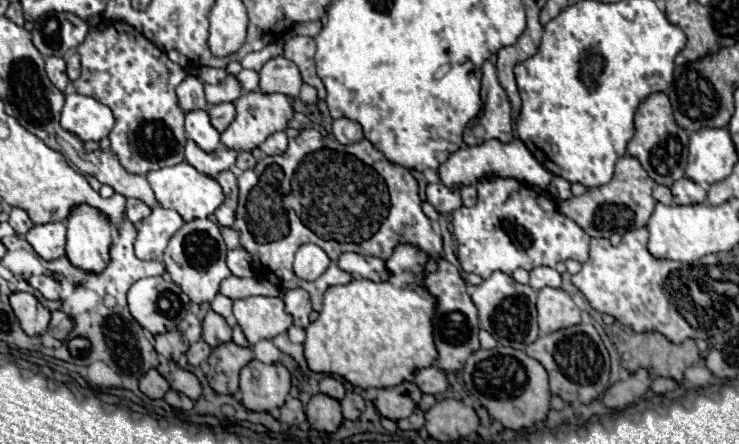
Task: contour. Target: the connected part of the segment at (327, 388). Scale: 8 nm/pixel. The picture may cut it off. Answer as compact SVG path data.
M326 375L322 381L320 381L320 393L326 393L326 395L330 395L330 397L334 397L334 399L344 399L344 383L342 383L342 379L336 379L336 377L332 377L332 375Z

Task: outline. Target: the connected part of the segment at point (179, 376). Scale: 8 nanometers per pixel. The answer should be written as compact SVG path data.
M172 369L166 379L168 379L168 383L170 383L170 387L174 391L184 393L192 401L196 401L200 397L200 393L202 393L202 385L200 385L198 377L194 373L186 371L186 369Z

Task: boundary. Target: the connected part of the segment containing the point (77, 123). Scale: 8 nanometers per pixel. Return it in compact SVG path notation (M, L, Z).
M72 93L66 95L60 123L82 141L100 141L108 137L110 129L114 127L114 115L110 107L102 105L100 101L80 93Z

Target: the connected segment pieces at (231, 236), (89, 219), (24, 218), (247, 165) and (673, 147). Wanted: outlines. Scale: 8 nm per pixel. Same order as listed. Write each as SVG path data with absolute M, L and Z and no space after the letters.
M222 227L220 231L222 231L222 237L224 237L228 249L234 249L234 247L240 245L240 243L238 243L238 241L240 241L240 233L238 233L236 229L232 229L232 227Z
M76 205L66 219L66 255L72 265L100 273L108 265L112 227L108 217L96 207Z
M14 207L14 209L10 211L8 223L12 225L12 229L14 229L18 235L26 235L28 229L32 229L32 225L34 225L32 219L30 219L30 215L28 215L26 211L18 209L18 207Z
M240 151L240 153L238 153L238 159L236 159L236 167L238 167L240 171L252 169L254 165L256 165L256 159L252 157L252 153L250 153L250 151Z
M652 93L640 107L636 109L634 117L636 133L628 141L628 153L634 155L644 171L660 185L670 187L674 181L678 181L686 171L688 161L688 131L684 131L674 119L672 119L672 105L666 93Z

